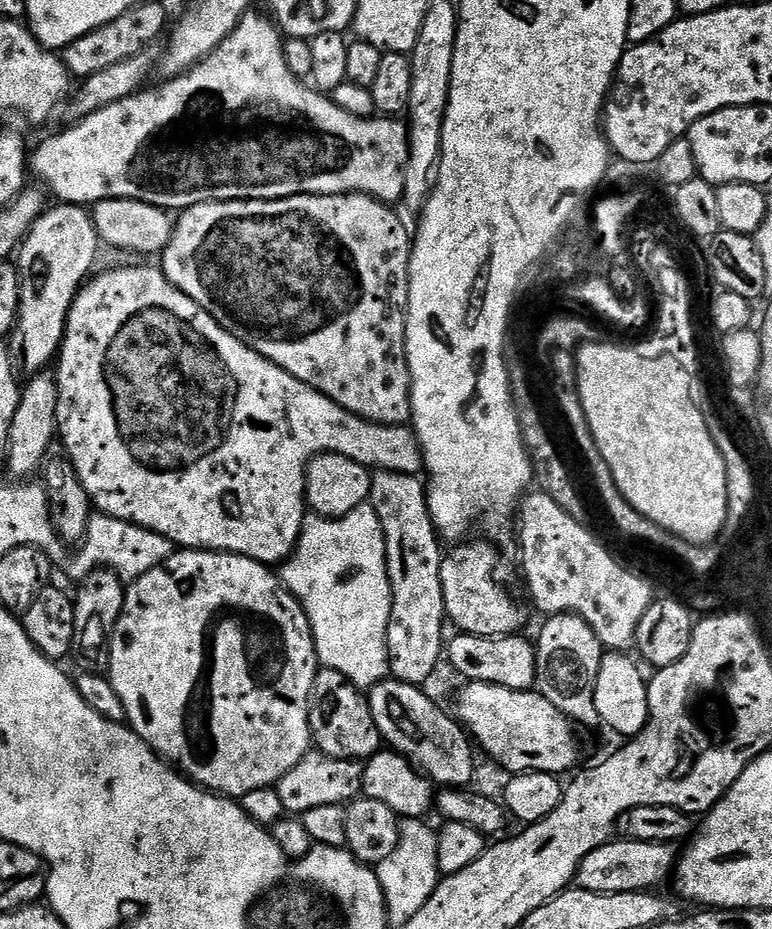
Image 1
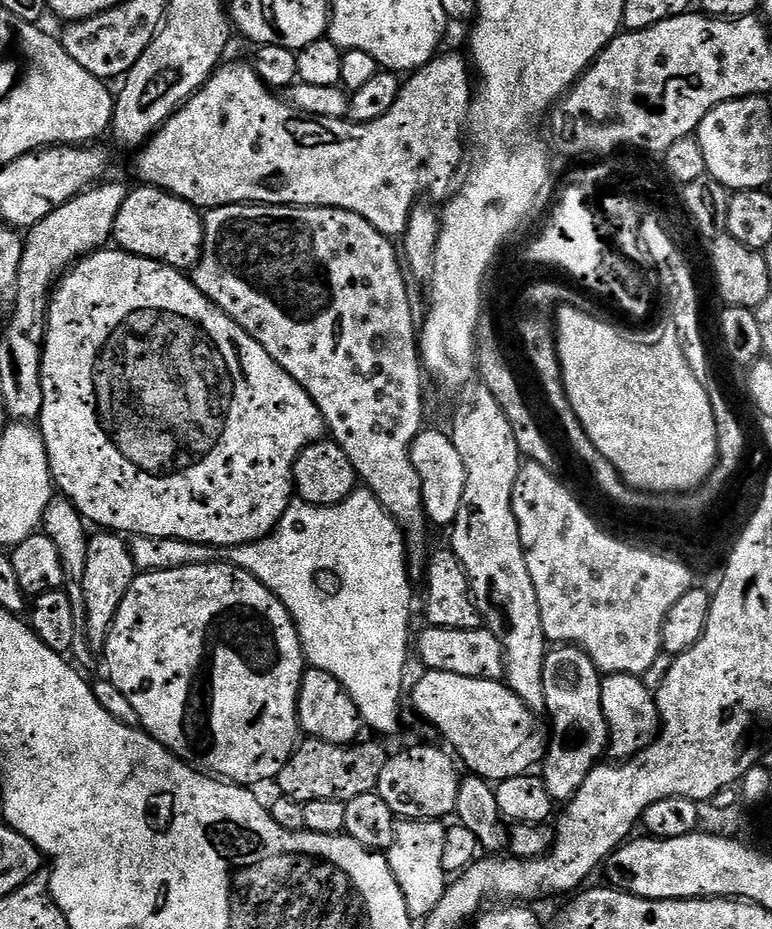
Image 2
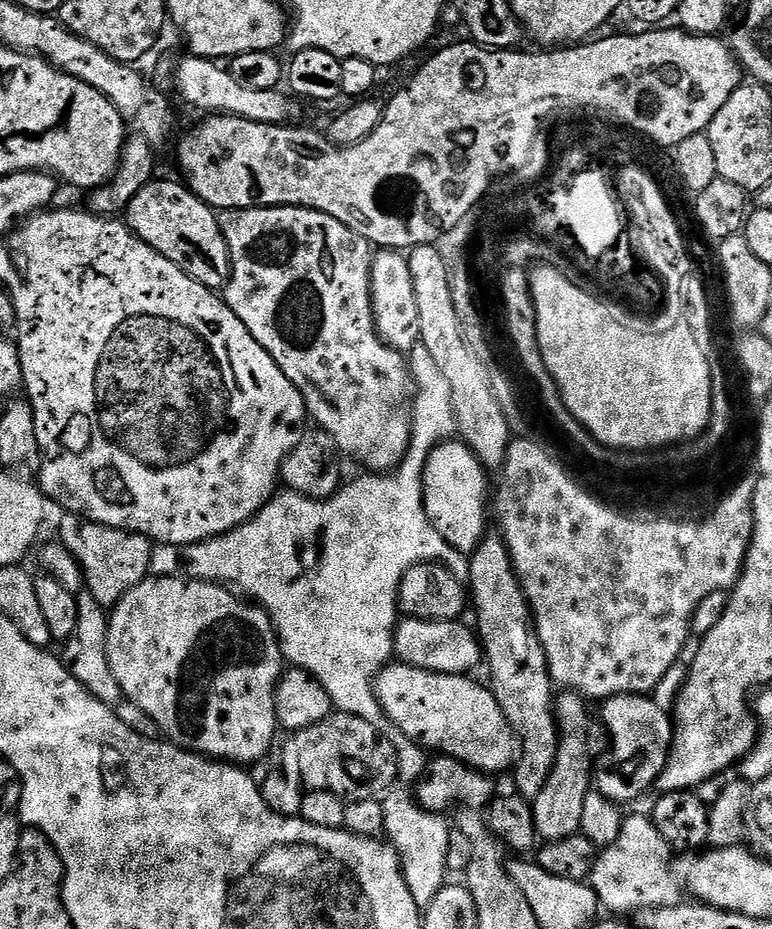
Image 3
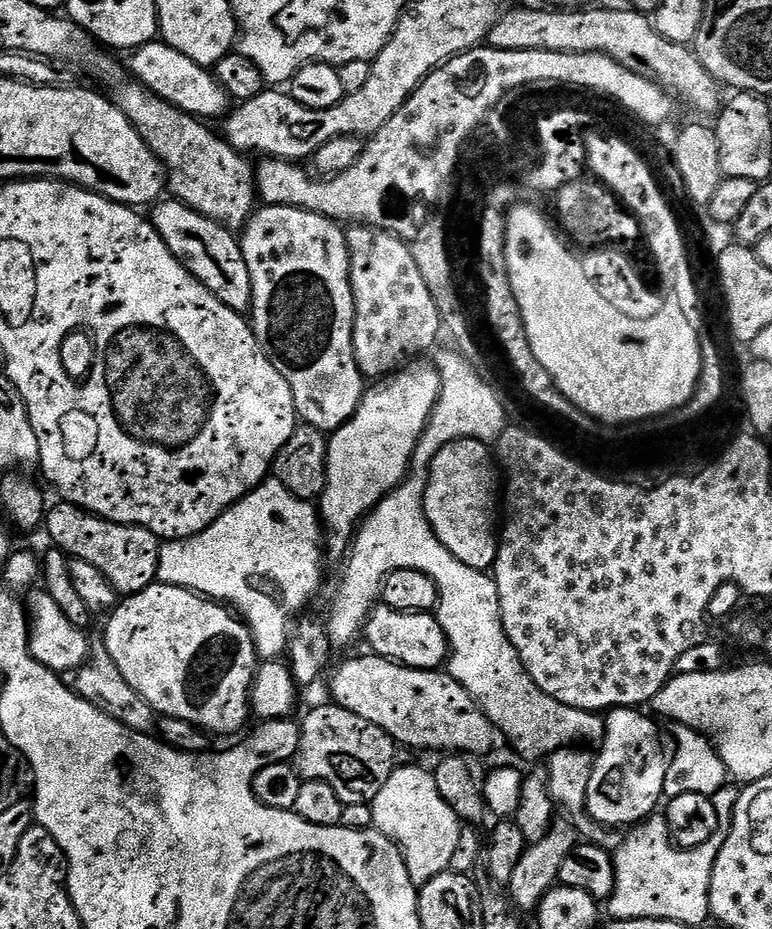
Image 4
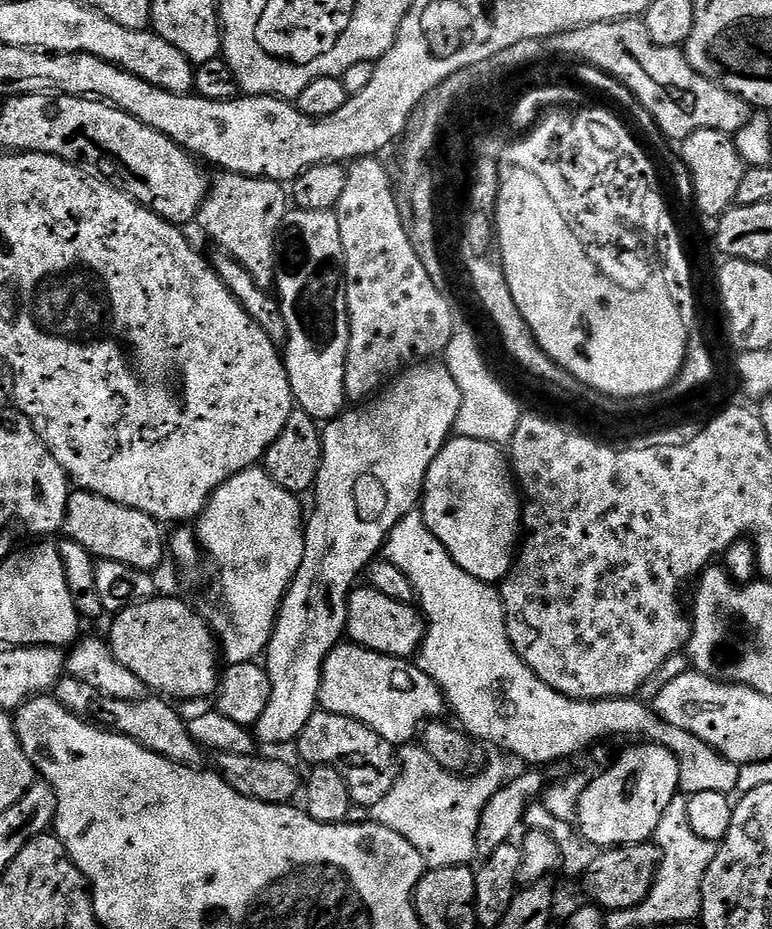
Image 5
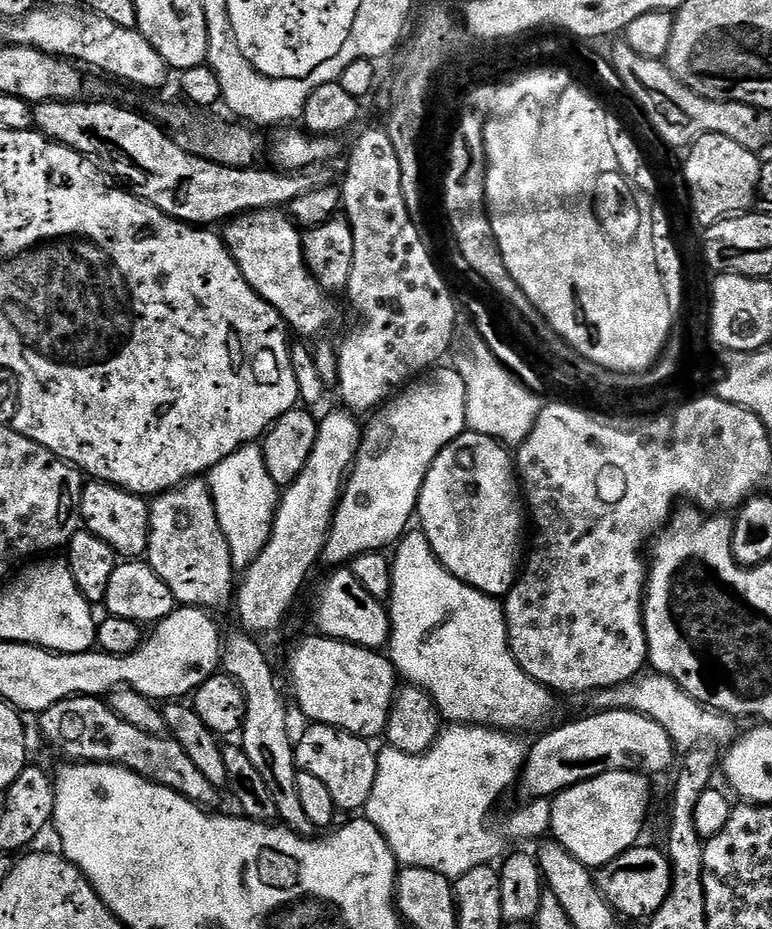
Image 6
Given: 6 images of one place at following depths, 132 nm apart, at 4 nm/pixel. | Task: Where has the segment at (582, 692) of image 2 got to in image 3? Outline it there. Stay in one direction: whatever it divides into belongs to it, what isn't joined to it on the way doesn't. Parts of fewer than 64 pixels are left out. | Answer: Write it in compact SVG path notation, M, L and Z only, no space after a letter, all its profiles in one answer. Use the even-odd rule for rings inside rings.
M564 690L555 697L556 727L560 730L560 749L546 786L532 800L536 834L541 841L561 840L577 835L583 826L586 798L594 784L594 765L600 751L606 748L606 729L592 717L589 701L579 692Z

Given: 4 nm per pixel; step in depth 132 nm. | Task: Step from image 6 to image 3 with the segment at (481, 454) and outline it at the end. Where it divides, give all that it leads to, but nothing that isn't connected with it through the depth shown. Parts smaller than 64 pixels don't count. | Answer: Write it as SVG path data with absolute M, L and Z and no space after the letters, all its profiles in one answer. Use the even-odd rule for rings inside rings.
M462 442L439 444L426 462L424 471L424 509L426 514L431 518L434 530L438 530L438 534L442 534L442 538L446 538L446 542L450 542L450 546L454 546L454 550L465 554L473 552L486 535L484 527L488 524L488 516L490 520L490 488L488 492L487 475L489 476L489 473L480 463L480 459Z

